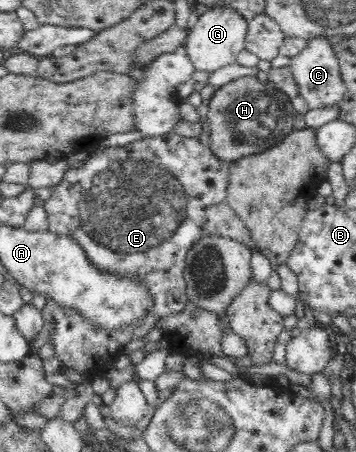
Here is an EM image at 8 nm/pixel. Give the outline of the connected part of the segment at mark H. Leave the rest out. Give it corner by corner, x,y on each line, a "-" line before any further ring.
255,75
240,77
217,88
208,106
208,122
211,128
211,140
208,147
223,162
231,163
241,160
243,157
263,153
277,147
295,131
294,121
297,113
292,99
271,82
261,82

